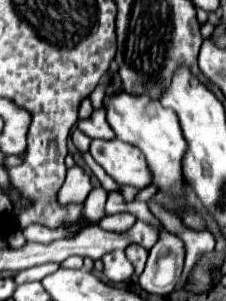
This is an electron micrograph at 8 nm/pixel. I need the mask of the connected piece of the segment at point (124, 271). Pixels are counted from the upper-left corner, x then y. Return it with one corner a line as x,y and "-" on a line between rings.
115,250
113,254
107,254
107,258
103,258
105,270
103,274
111,280
111,282
125,282
133,276
133,266
127,260
123,250

